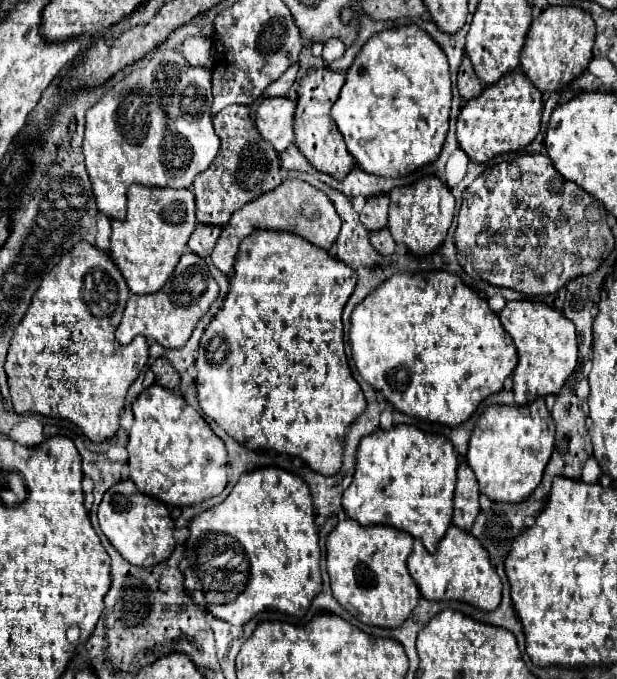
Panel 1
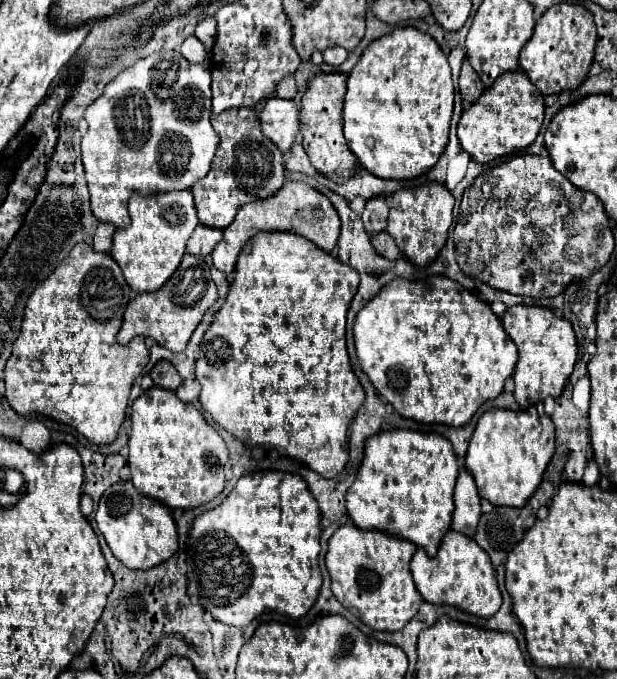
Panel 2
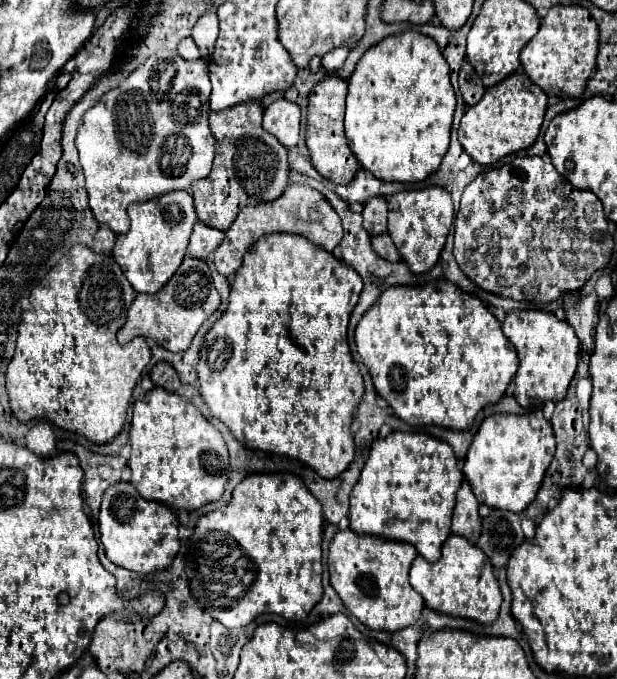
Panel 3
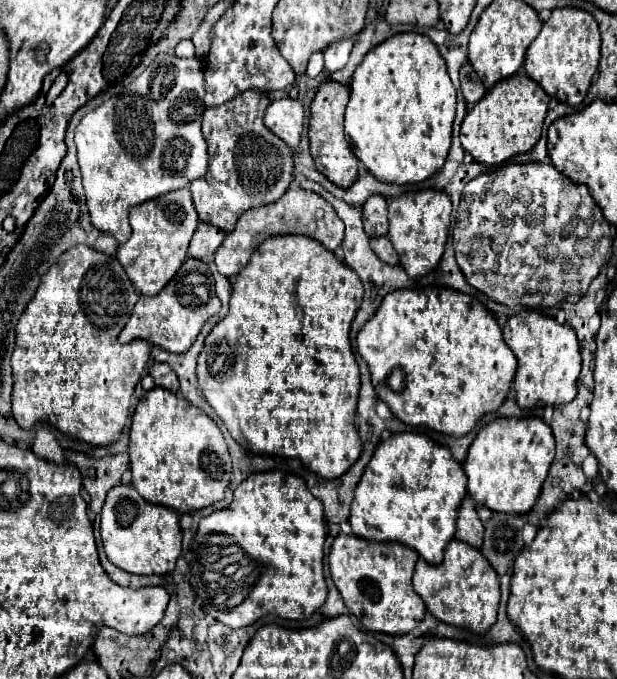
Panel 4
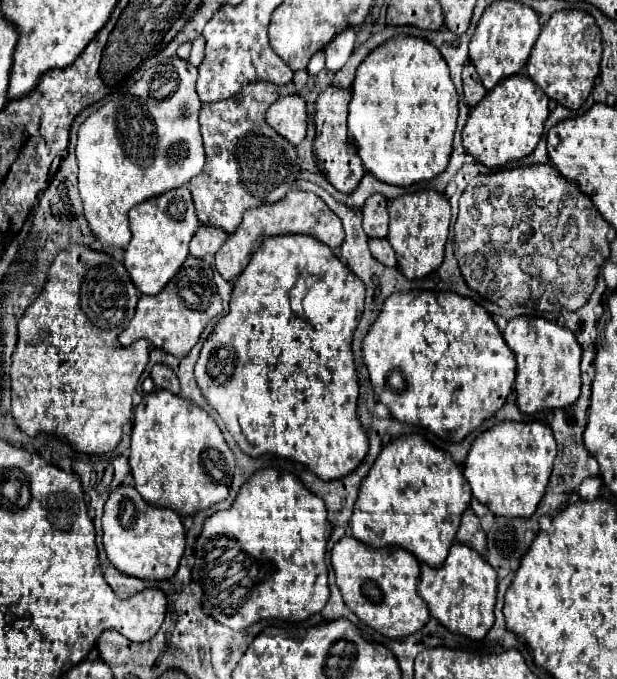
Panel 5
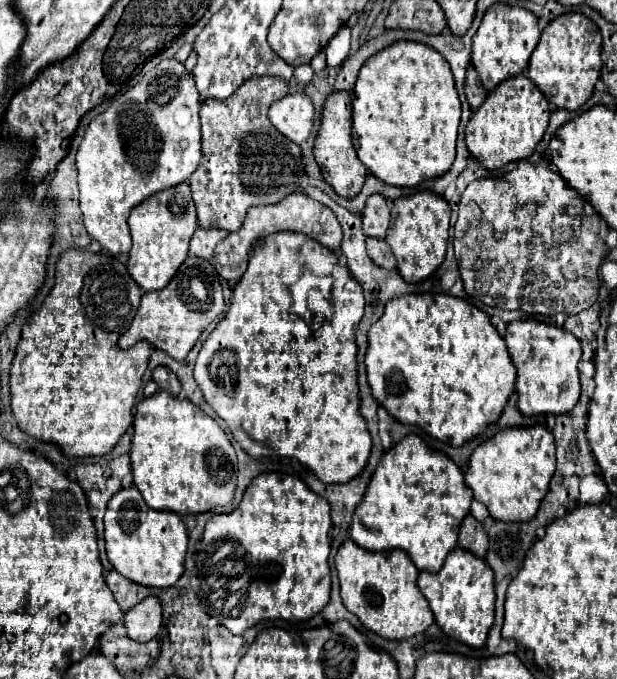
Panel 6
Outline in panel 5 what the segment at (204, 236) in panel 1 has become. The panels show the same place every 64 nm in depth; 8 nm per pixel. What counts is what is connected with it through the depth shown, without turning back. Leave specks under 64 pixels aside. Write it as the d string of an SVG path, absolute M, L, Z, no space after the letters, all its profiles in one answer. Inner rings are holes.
M200 224L200 228L196 230L196 234L190 242L190 254L194 258L212 258L218 252L218 248L224 244L226 236L228 234L220 228Z

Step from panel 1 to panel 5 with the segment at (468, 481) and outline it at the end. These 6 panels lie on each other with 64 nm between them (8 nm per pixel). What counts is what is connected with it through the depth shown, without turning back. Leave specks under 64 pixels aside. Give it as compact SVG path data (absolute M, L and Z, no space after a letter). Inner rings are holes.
M468 508L462 516L462 522L460 522L460 528L458 528L458 534L456 534L456 540L460 544L466 544L468 548L476 550L478 554L486 554L486 534L480 526L480 520L478 516L474 514L472 508Z

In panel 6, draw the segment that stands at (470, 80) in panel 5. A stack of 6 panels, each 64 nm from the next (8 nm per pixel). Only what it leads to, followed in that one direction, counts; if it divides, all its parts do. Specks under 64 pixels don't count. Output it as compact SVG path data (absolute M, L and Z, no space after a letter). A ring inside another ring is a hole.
M468 66L468 72L466 72L466 84L464 84L466 88L466 98L468 98L468 104L472 106L472 110L476 110L482 102L484 102L484 98L486 98L486 90L484 90L484 86L482 86L482 82L480 82L480 78L478 78L478 74L476 74L476 70L474 70L474 66Z

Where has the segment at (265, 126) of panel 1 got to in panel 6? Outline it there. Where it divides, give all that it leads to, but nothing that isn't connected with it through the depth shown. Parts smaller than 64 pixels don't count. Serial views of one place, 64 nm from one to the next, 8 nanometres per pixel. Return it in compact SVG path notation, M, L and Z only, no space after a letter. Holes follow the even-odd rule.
M304 92L284 96L282 100L274 102L268 112L272 126L276 126L278 132L282 132L296 144L302 144L308 138L312 130L312 118L314 106Z

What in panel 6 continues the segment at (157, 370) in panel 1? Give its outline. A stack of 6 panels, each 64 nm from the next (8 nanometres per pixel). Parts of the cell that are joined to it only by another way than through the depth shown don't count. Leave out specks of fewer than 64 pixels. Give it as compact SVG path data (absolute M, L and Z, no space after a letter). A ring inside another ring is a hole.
M156 366L152 370L152 380L158 384L160 390L166 390L170 392L172 396L178 396L180 394L180 380L176 378L176 374L166 368L166 366Z

